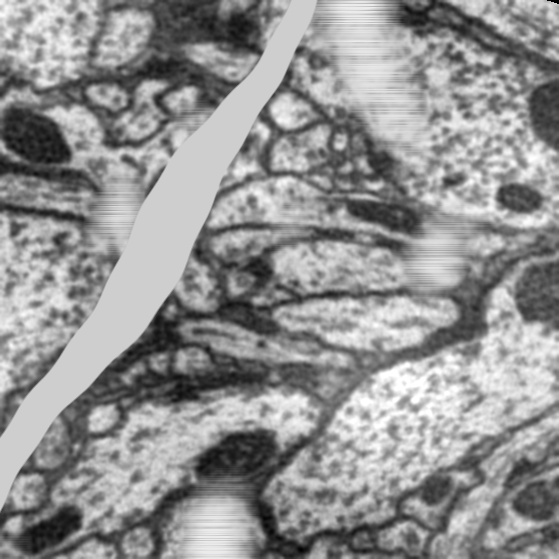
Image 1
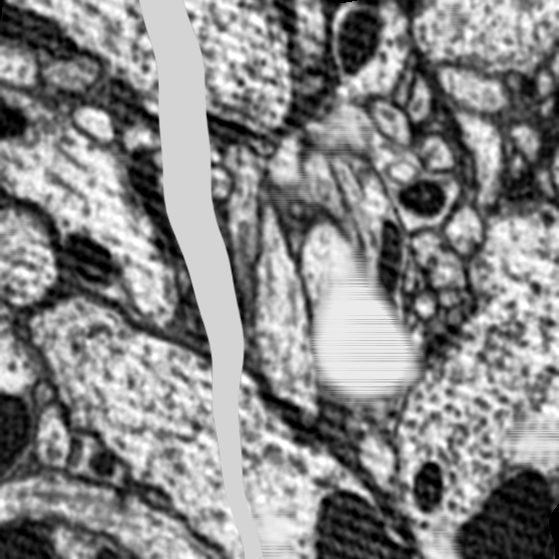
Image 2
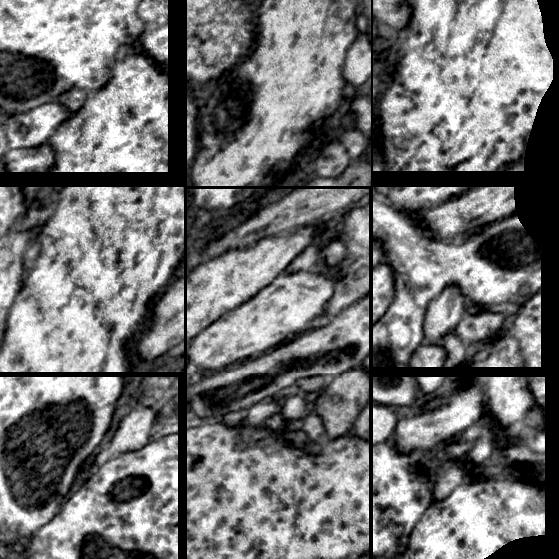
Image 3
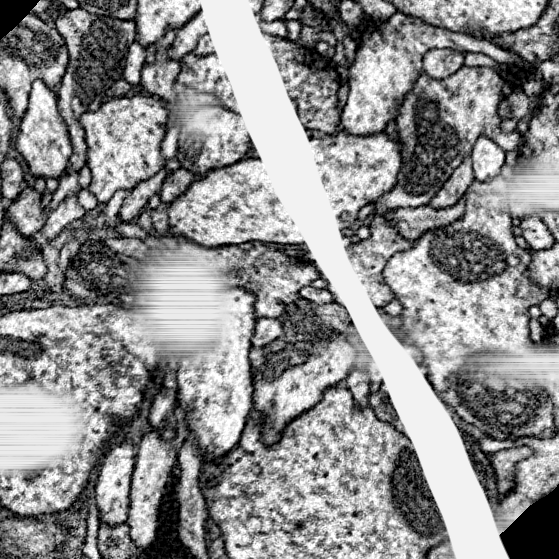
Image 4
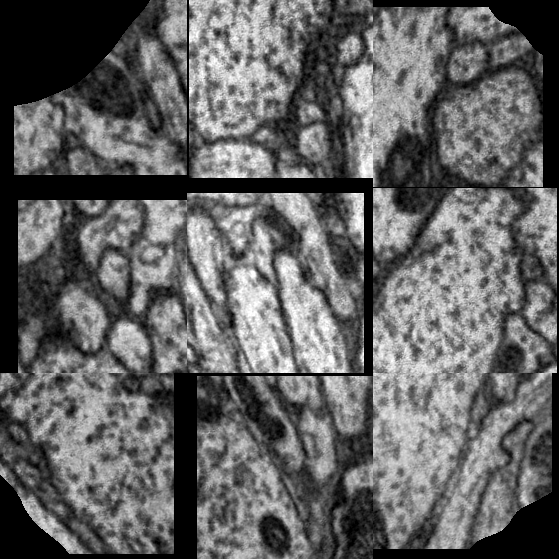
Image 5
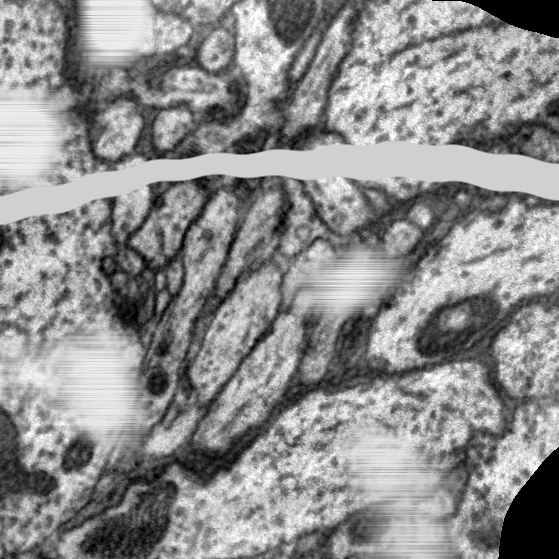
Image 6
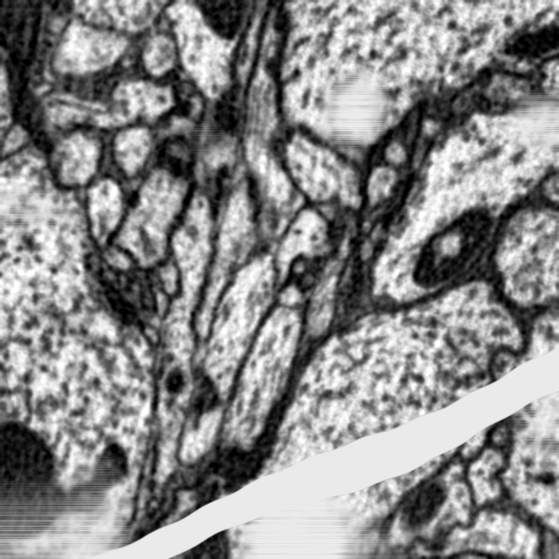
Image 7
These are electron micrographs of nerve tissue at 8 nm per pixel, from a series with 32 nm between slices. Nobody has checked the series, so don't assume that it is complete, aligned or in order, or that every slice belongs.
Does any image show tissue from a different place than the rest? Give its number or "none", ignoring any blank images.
4

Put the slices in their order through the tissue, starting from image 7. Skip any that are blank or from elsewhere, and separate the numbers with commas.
7, 6, 5, 1, 3, 2

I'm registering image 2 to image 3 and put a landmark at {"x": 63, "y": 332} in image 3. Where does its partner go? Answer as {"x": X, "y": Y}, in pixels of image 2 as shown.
{"x": 258, "y": 496}

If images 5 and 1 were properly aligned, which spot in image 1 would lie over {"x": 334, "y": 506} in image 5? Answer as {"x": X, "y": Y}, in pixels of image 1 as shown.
{"x": 517, "y": 267}

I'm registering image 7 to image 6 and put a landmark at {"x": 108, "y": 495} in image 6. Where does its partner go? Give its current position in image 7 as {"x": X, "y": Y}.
{"x": 154, "y": 502}

